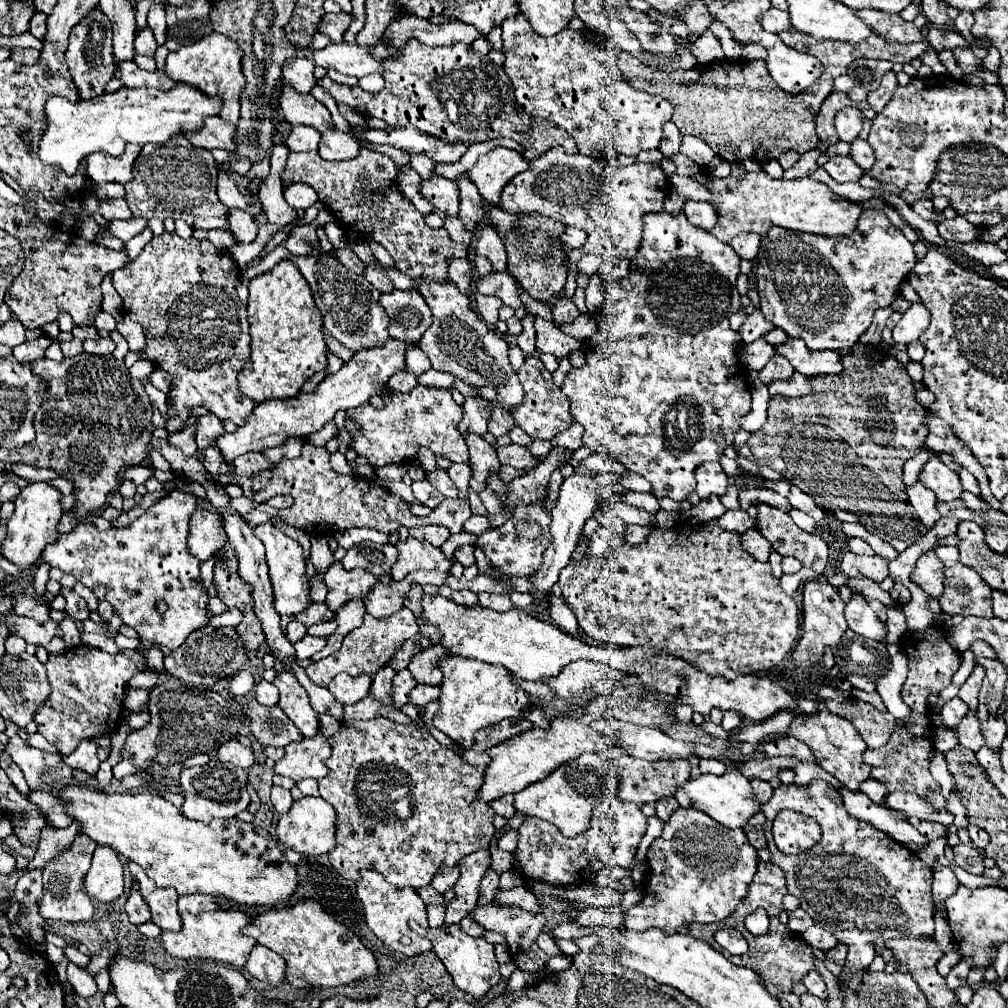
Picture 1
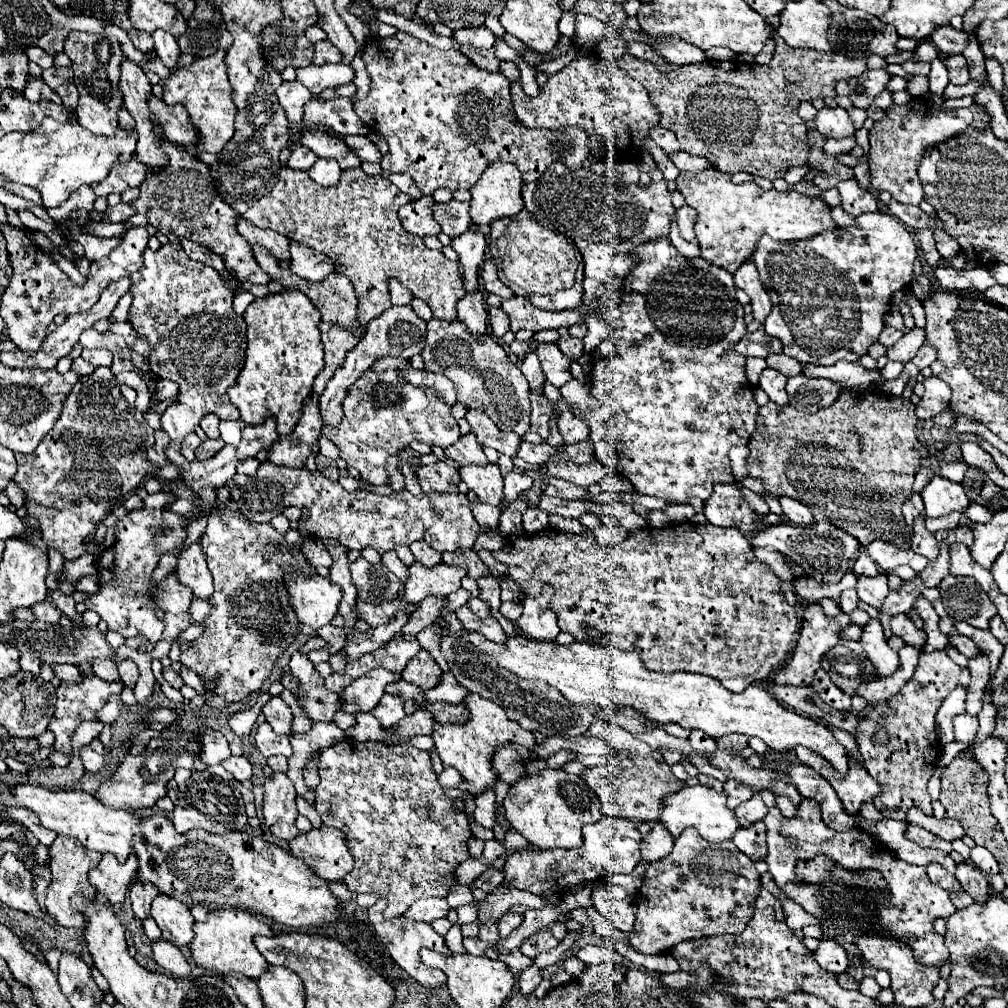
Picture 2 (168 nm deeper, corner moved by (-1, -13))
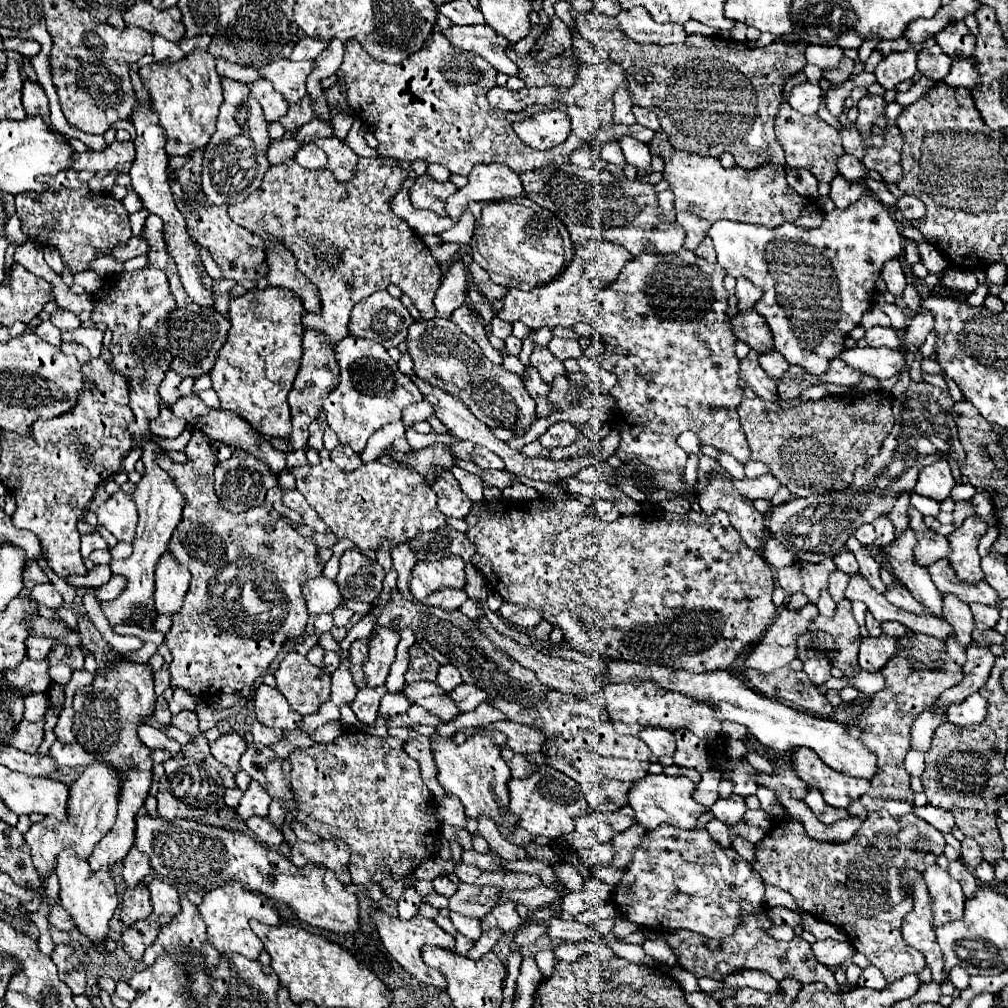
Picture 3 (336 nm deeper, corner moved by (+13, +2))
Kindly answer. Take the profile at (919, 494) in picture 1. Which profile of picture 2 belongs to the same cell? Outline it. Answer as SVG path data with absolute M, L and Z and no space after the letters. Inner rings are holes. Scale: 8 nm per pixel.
M919 514L913 522L913 540L911 540L911 550L915 550L917 554L923 554L929 558L929 562L933 562L939 554L939 546L937 540L931 532L927 532L925 528L925 514Z

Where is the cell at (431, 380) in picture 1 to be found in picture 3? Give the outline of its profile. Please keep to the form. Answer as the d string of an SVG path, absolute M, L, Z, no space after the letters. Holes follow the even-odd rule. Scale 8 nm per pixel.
M427 401L413 403L413 405L409 405L409 407L403 409L403 425L405 425L405 427L411 427L413 423L425 421L425 419L431 417L431 415L435 415L435 409L433 409L431 403L427 403Z

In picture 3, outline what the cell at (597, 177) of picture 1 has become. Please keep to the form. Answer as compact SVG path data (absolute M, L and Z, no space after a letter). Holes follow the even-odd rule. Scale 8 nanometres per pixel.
M561 165L561 169L555 167L543 167L535 169L531 173L521 175L525 195L533 199L537 205L549 209L555 213L567 231L571 233L571 241L577 247L583 247L587 239L607 239L611 243L623 245L631 255L639 255L647 249L653 249L655 253L675 253L685 241L685 229L679 223L663 223L657 219L657 193L653 185L645 185L639 181L621 181L613 177L607 169L595 171L595 169L581 169L577 165Z

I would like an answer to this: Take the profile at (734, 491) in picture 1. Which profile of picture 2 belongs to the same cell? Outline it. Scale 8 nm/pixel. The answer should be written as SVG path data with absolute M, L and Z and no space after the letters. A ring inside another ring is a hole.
M679 524L679 526L667 526L667 528L645 528L639 532L631 532L623 542L617 546L599 546L593 538L593 532L587 534L565 534L565 532L535 532L525 538L507 538L507 544L501 552L493 552L497 560L503 560L507 564L509 574L523 586L523 592L527 596L535 596L541 592L543 582L551 584L555 588L555 596L551 600L551 610L559 618L559 626L563 632L569 632L575 636L577 642L589 642L595 646L615 646L619 650L635 650L643 664L649 670L657 672L697 672L717 678L725 688L731 692L743 692L743 688L751 686L753 682L761 682L771 678L789 658L793 650L795 636L799 632L799 618L793 606L787 604L783 592L779 590L779 578L753 556L753 548L747 542L747 538L739 532L739 528L723 528L713 524Z

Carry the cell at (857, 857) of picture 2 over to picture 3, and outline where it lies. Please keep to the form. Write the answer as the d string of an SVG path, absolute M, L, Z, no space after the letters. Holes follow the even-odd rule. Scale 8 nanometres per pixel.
M907 869L905 879L913 887L913 891L911 891L913 911L907 913L907 917L903 921L903 939L925 955L927 967L933 973L933 981L943 985L949 979L949 973L945 973L945 969L943 969L943 953L935 941L935 931L931 925L933 909L931 909L931 897L929 897L925 879L915 869Z

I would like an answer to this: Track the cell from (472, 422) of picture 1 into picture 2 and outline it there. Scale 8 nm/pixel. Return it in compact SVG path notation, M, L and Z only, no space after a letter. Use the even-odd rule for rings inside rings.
M473 432L461 436L457 440L457 444L453 444L451 448L445 450L445 454L449 458L457 460L459 466L463 466L463 464L479 464L479 466L489 464L485 454L483 454L483 446L479 444L479 440L477 440L477 436Z

